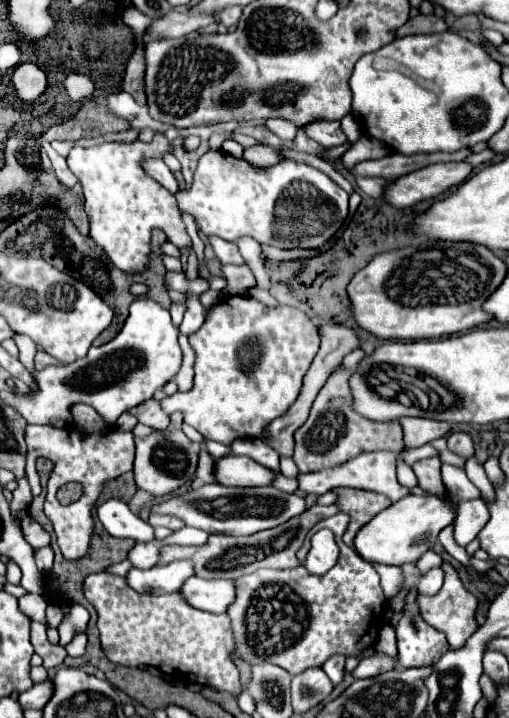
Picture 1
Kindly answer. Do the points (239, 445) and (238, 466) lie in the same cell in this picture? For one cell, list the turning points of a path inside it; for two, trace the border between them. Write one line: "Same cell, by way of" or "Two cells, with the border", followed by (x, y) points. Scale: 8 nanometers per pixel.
Two cells, with the border (231, 454), (249, 457), (260, 463), (260, 465), (278, 472)

